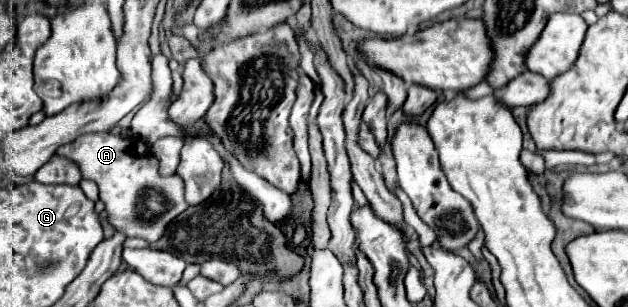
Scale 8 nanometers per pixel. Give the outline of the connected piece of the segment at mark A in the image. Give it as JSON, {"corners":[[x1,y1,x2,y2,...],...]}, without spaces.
{"corners":[[90,133,84,137,78,137,76,141,62,145,58,149,60,157,68,157,70,161,74,161,82,173,84,179,90,179,98,185,99,199,105,205,108,221,110,225,118,231,122,231,126,237,140,237,148,243,158,241,166,227,170,225,172,219,176,219,182,211,186,211,190,205,184,199,184,181,180,179,178,173,174,175,160,175,158,171,158,159,152,153,152,145,144,143,140,139,134,137,118,137,112,133]]}

